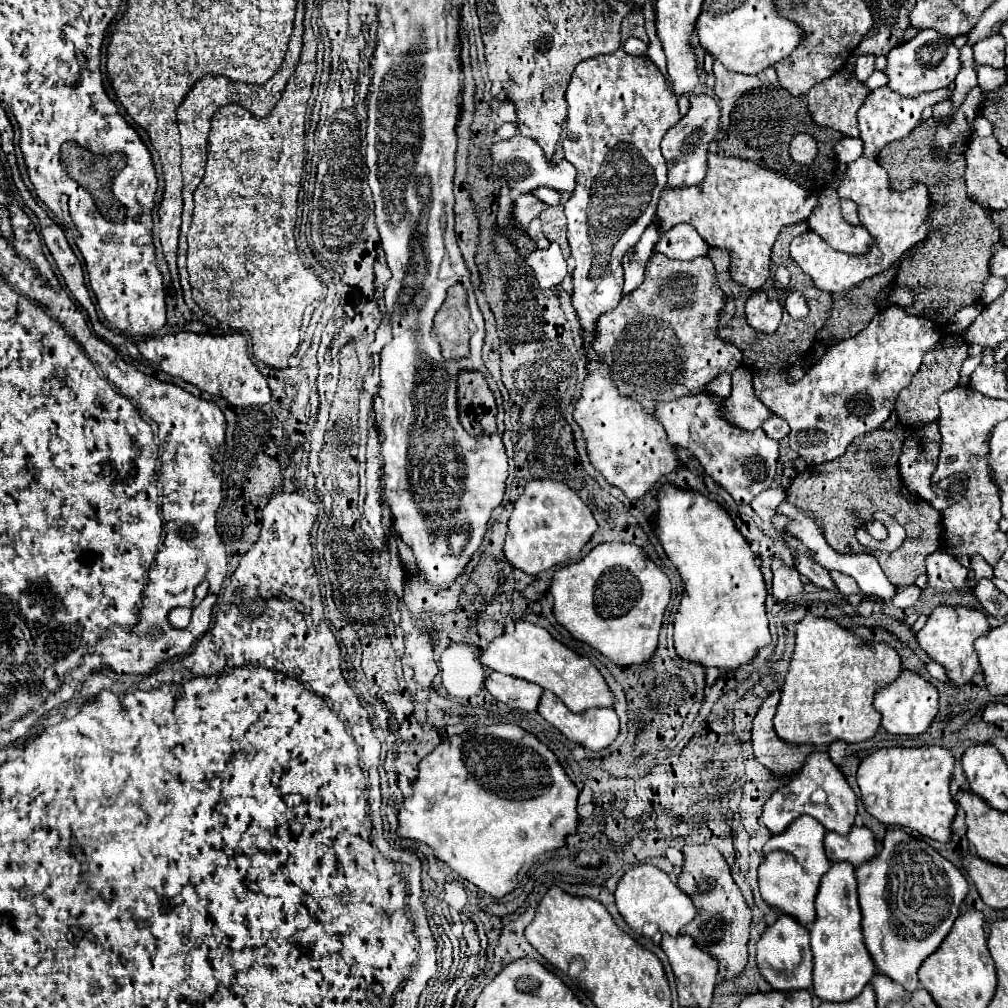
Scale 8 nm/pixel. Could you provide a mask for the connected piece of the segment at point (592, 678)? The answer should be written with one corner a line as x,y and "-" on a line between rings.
518,621
512,633
502,633
500,637
496,637
480,655
480,663
490,667
492,671
500,671
512,677
534,677
532,683
540,685
542,689
554,691
574,713
582,713
592,707
612,707
614,703
612,691
590,659
574,653
572,649
556,641
544,627
528,621

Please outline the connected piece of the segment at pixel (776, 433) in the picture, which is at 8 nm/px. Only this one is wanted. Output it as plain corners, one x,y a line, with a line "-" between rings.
770,415
770,419
766,419
766,423
762,423
762,429
770,439
776,439
776,441
784,439
790,433
788,423
778,415

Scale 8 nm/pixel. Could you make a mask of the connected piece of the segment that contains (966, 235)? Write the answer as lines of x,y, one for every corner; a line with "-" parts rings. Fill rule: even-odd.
922,119
914,131
898,141
892,141
878,153
878,165
888,171
892,191
906,191
912,181
922,181
932,199
930,231
910,249
910,257
900,263
896,285
910,285
916,289
916,303
906,307
908,313
930,319
936,327
944,327
956,311
980,301
982,285
990,275
988,263
994,247
1000,243
1000,229
992,221
992,211
970,201
966,195
966,147
970,137
964,135
946,155
934,153
934,131
938,119

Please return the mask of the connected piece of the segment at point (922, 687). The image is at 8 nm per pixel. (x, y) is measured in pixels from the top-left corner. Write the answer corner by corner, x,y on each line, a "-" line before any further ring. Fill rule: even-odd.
902,671
900,677
888,687
880,689
874,697
874,707
882,715
882,727
892,735
920,735
924,733
938,713
938,691
912,671

